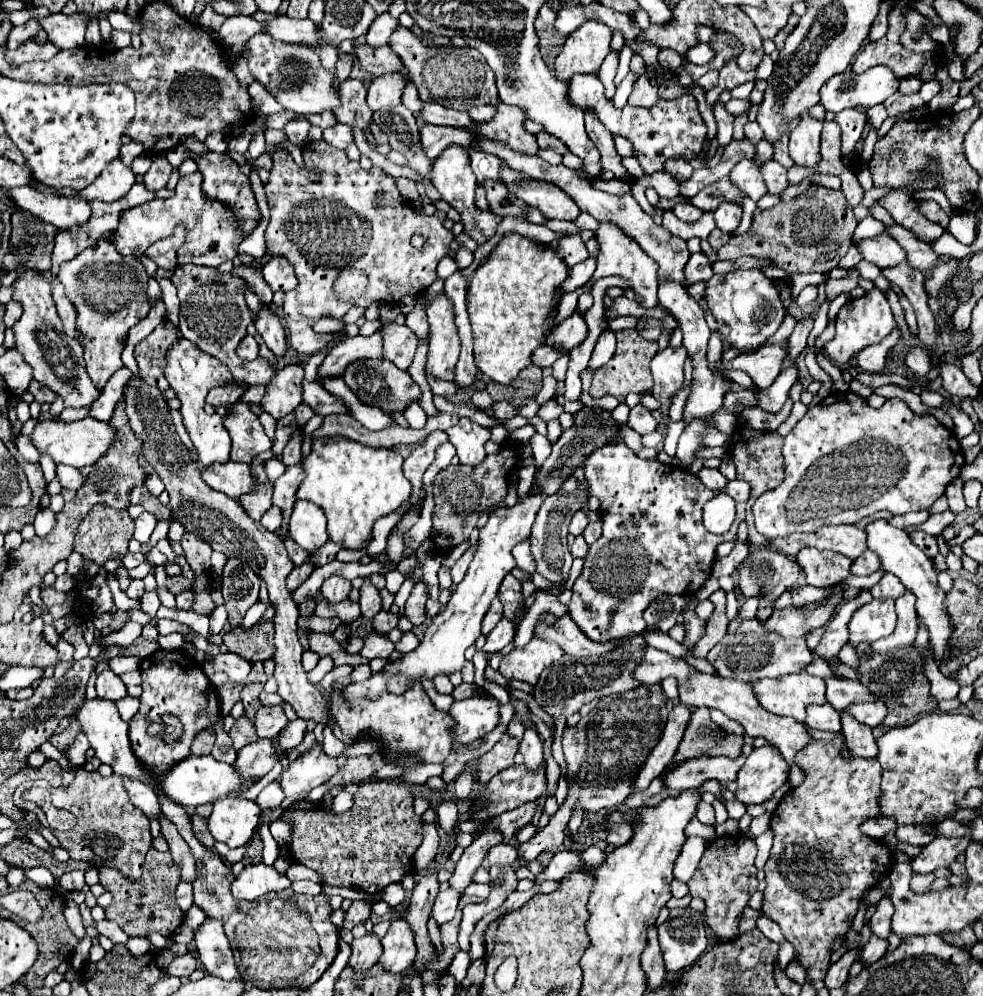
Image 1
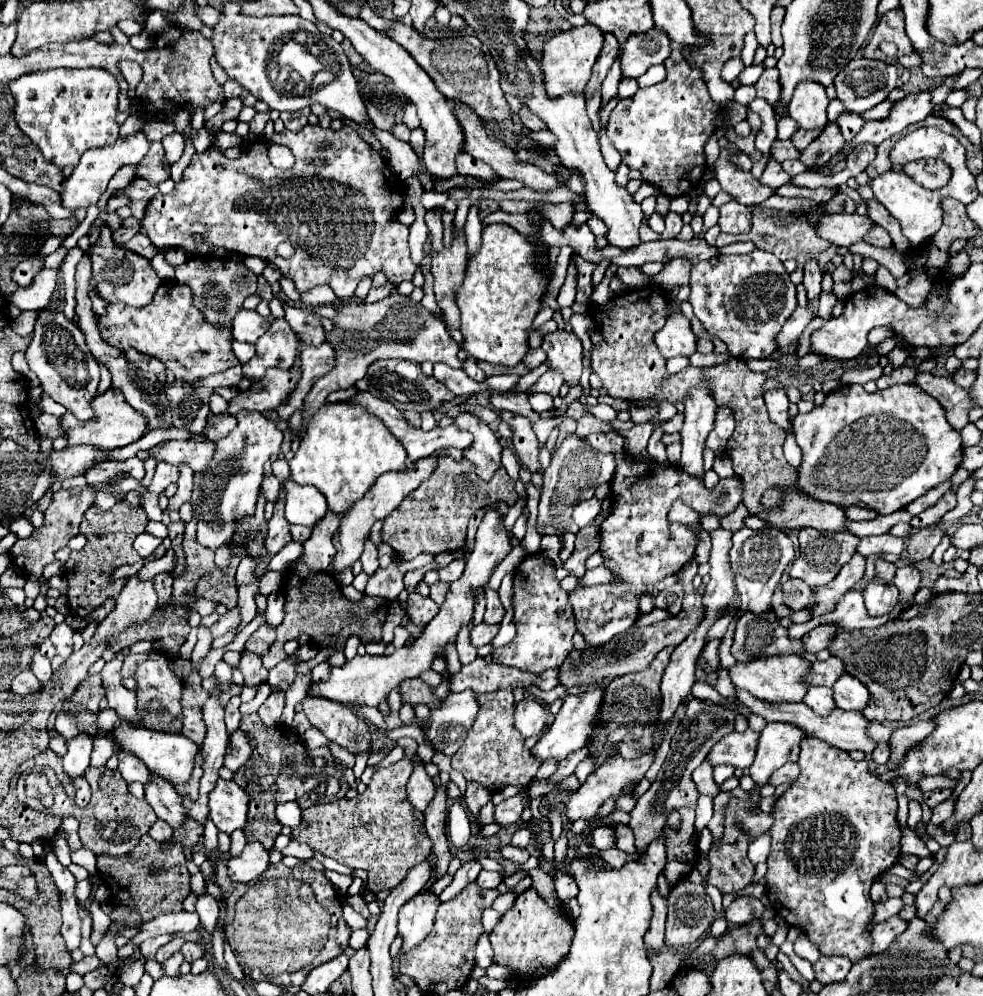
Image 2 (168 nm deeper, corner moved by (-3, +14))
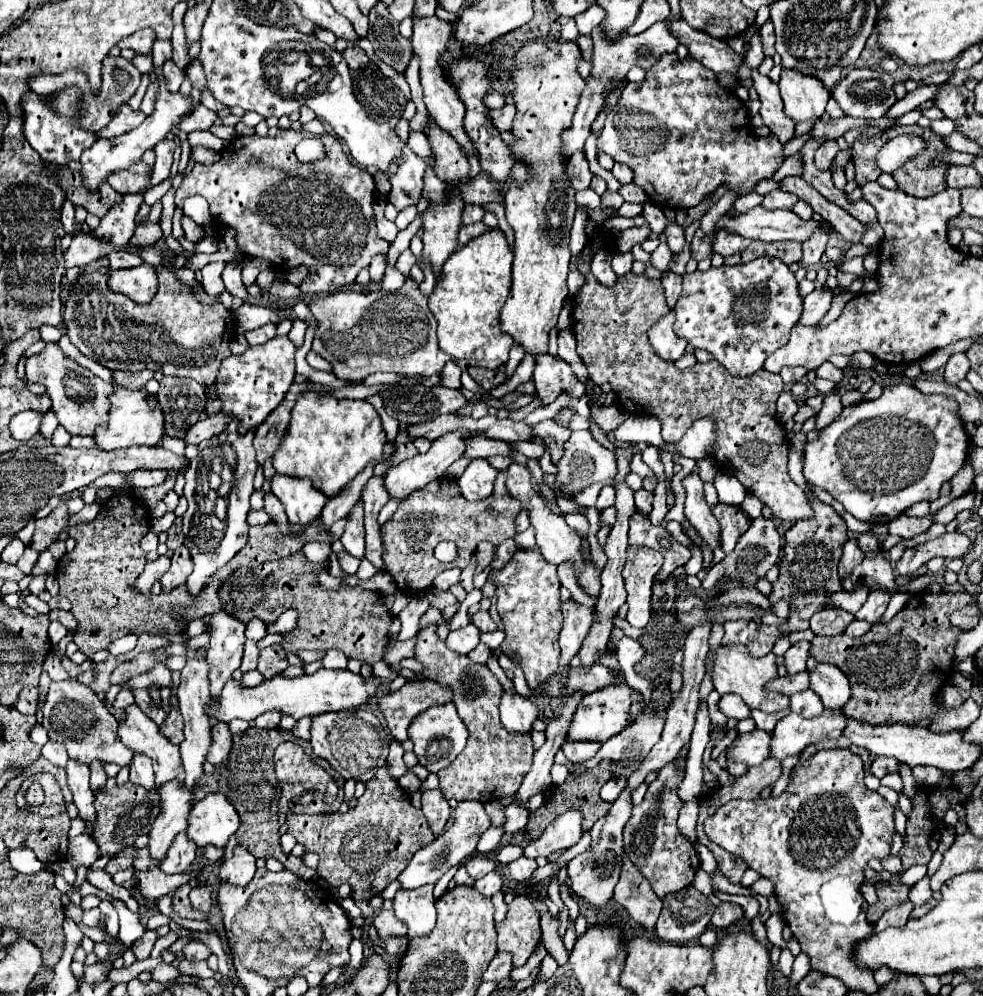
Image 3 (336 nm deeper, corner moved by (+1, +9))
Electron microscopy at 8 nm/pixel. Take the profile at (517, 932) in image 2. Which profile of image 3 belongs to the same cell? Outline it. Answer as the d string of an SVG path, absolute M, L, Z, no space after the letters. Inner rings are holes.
M520 893L510 903L506 919L496 925L498 933L498 951L512 955L512 965L520 967L528 961L534 953L538 939L542 937L540 931L540 917L530 903L528 895Z

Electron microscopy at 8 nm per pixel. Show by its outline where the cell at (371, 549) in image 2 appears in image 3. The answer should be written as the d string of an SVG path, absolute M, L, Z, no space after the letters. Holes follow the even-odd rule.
M360 505L352 507L350 521L348 521L340 541L350 555L364 559L364 513L362 513Z

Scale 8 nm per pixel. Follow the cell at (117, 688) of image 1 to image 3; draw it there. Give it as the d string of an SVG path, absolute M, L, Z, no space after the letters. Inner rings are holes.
M128 705L122 711L124 719L118 721L118 737L132 753L144 753L152 759L156 785L172 779L184 781L178 747L172 741L166 741L158 725L152 723L138 705Z

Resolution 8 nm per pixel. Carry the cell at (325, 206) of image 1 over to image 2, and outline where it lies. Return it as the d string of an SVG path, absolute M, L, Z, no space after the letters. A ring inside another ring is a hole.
M308 124L298 132L284 128L282 132L276 132L270 142L284 144L292 150L296 162L290 170L278 170L270 164L268 144L260 138L244 144L242 154L236 160L228 160L220 150L208 148L202 154L194 154L182 182L178 182L170 194L158 194L148 204L146 216L142 220L142 232L158 248L180 246L188 254L196 250L208 254L212 246L218 246L244 256L258 256L270 264L276 264L286 278L294 280L298 292L324 284L330 286L338 298L352 298L358 282L364 276L374 276L380 270L394 284L412 280L416 266L406 248L408 226L400 224L396 218L404 204L402 184L398 178L394 178L388 162L376 150L372 150L350 126L330 130ZM324 142L328 142L330 148L320 148ZM314 160L324 160L326 164L316 168L312 164ZM194 234L202 234L206 244L194 242ZM282 242L288 242L294 248L290 258L278 258L276 248Z

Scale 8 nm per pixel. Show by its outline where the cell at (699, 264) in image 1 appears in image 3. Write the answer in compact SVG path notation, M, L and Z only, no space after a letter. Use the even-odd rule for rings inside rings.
M664 271L662 273L662 287L666 291L666 301L670 307L674 307L674 303L678 301L680 293L682 293L682 277L674 271Z

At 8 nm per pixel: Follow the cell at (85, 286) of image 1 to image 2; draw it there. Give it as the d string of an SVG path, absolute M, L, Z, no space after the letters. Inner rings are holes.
M104 226L100 240L96 246L90 248L90 260L92 260L92 274L98 282L98 292L106 302L126 302L128 306L146 306L152 302L156 288L162 284L150 262L142 256L136 256L134 252L124 252L124 248L116 248L112 244L112 234Z

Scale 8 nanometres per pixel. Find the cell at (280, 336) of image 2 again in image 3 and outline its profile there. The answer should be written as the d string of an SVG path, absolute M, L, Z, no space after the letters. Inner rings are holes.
M278 335L264 345L248 347L242 355L230 355L220 365L220 375L216 379L218 399L224 401L222 411L232 413L240 421L240 433L256 429L272 409L276 409L288 387L294 381L294 353L296 345L286 337Z

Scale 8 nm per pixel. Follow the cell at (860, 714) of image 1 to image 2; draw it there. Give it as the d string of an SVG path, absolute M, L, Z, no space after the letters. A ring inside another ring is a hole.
M842 674L832 690L834 702L842 710L864 710L864 706L868 704L868 690L864 688L864 684L860 684L860 680L850 674Z

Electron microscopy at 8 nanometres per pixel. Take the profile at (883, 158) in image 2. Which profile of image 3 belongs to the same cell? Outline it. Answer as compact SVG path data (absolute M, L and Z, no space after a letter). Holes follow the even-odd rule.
M920 125L894 127L894 129L886 131L886 133L880 135L880 137L866 137L866 135L862 135L862 137L858 137L858 139L854 141L854 155L852 155L852 159L854 159L854 163L856 163L856 181L858 181L858 185L864 185L864 183L874 181L874 179L880 177L882 171L880 171L880 167L876 165L876 153L878 153L878 149L880 149L888 139L898 137L898 135L906 133L906 131L908 131L908 133L916 133L916 135L920 135L920 137L930 137L930 135L934 135L934 137L938 137L940 143L942 143L942 153L950 151L948 145L942 141L940 135L936 135L932 129L922 129Z

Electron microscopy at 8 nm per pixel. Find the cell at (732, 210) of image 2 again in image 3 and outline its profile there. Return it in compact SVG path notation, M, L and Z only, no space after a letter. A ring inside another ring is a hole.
M720 229L720 233L716 233L714 251L720 253L722 257L728 257L728 255L734 255L738 251L744 251L748 245L750 245L748 239L736 237L736 233L724 233L724 229Z

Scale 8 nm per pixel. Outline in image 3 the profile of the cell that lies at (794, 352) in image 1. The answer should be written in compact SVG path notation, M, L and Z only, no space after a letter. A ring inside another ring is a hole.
M816 231L816 233L804 243L804 257L802 257L804 267L810 267L810 265L820 263L820 257L824 255L824 249L826 249L826 241L828 241L828 235L822 233L822 231Z

